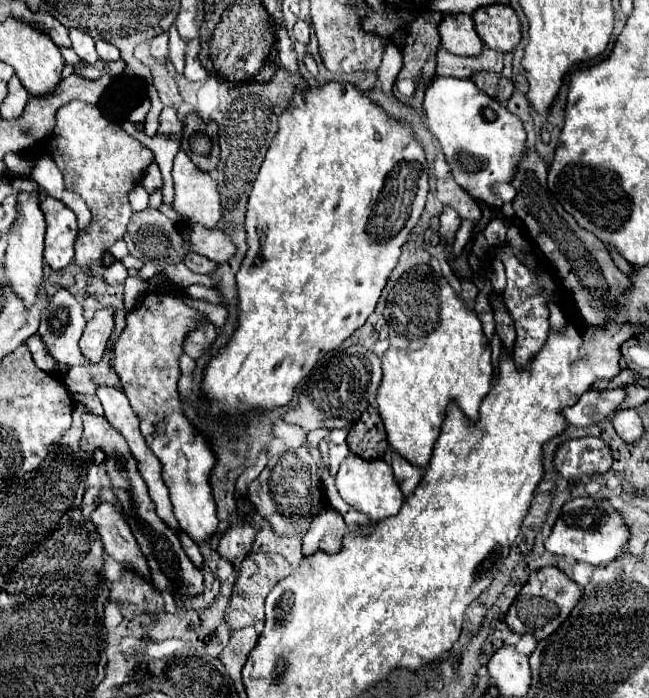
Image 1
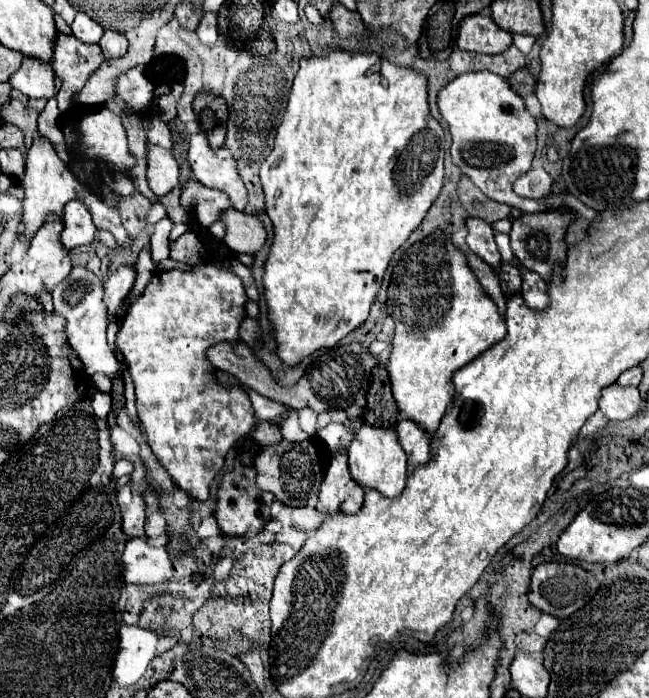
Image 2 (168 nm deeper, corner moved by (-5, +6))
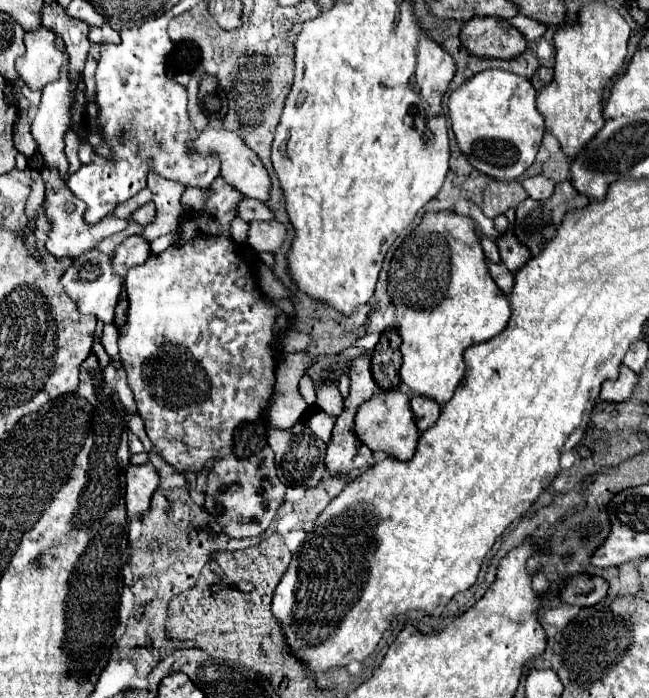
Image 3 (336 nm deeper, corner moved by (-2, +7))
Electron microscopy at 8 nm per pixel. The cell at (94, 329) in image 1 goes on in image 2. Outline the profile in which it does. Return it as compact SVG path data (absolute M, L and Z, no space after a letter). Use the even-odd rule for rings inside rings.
M124 265L120 269L116 269L106 285L104 285L104 303L106 303L106 309L108 309L108 321L112 321L122 305L122 301L128 297L132 285L134 285L134 267L130 265Z

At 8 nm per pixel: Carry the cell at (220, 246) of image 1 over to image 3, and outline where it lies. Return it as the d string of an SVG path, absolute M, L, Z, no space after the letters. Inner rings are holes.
M277 220L251 222L247 242L257 252L275 252L281 248L285 236L287 236L287 228Z

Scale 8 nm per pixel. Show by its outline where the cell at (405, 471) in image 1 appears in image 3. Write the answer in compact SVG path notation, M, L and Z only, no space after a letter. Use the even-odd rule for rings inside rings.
M411 394L411 406L417 418L417 426L419 432L425 432L427 428L431 428L441 412L441 404L429 396L419 396L419 394Z

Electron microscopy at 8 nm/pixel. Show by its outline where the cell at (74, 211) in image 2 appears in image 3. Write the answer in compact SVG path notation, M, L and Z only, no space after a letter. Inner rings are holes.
M173 10L165 12L159 18L147 22L149 40L145 40L145 24L123 30L119 44L101 44L101 58L95 72L95 104L99 108L99 124L101 124L101 138L109 146L109 158L93 154L89 164L83 164L75 174L67 178L69 190L87 204L85 220L89 224L99 222L103 216L113 214L117 204L133 198L139 190L147 186L147 174L155 172L167 180L181 182L183 186L207 188L219 176L219 158L217 154L201 156L195 152L193 144L199 136L193 122L187 114L187 88L167 76L165 64L167 56L173 50L173 42L167 34L167 24L173 18Z

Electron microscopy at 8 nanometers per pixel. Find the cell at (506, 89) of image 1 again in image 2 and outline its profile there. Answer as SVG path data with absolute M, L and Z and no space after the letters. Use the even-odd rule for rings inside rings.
M518 69L516 73L512 73L512 75L508 77L510 87L512 87L514 93L518 93L520 97L528 95L530 91L534 91L534 85L536 85L534 81L536 81L536 79L530 75L528 69Z

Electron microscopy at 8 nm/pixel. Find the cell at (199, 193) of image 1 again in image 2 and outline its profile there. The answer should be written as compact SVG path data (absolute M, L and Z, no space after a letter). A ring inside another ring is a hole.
M204 133L190 135L190 151L188 161L194 177L216 191L224 191L230 197L230 203L236 211L244 209L246 191L240 183L240 177L236 175L236 161L232 159L230 151L226 147L210 149L208 141L204 139Z

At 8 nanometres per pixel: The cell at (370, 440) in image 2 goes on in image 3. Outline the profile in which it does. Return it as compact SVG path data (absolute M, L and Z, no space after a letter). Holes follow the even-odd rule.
M399 388L375 392L367 402L359 406L355 416L355 432L361 442L365 442L371 450L383 450L385 454L391 454L401 460L413 458L419 442L419 430L409 404L409 396Z

